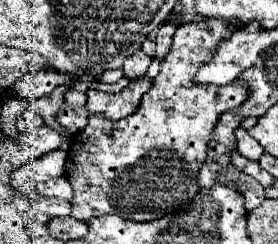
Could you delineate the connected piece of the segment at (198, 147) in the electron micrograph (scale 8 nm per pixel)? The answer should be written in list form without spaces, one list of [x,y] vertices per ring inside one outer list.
[[[204,19],[182,23],[172,39],[172,47],[168,55],[162,59],[160,73],[152,81],[152,87],[144,95],[136,113],[128,119],[110,121],[104,115],[90,115],[84,131],[72,137],[72,147],[66,157],[66,177],[74,187],[72,199],[72,217],[78,221],[88,221],[92,217],[100,217],[106,213],[118,213],[130,221],[154,221],[166,217],[170,209],[182,209],[186,203],[194,199],[198,193],[198,171],[208,155],[208,141],[212,139],[212,129],[218,123],[218,117],[230,109],[240,107],[250,89],[246,83],[236,79],[228,85],[200,85],[194,81],[196,71],[212,59],[220,39],[228,39],[234,31],[242,29],[244,23],[224,21],[224,19]]]

